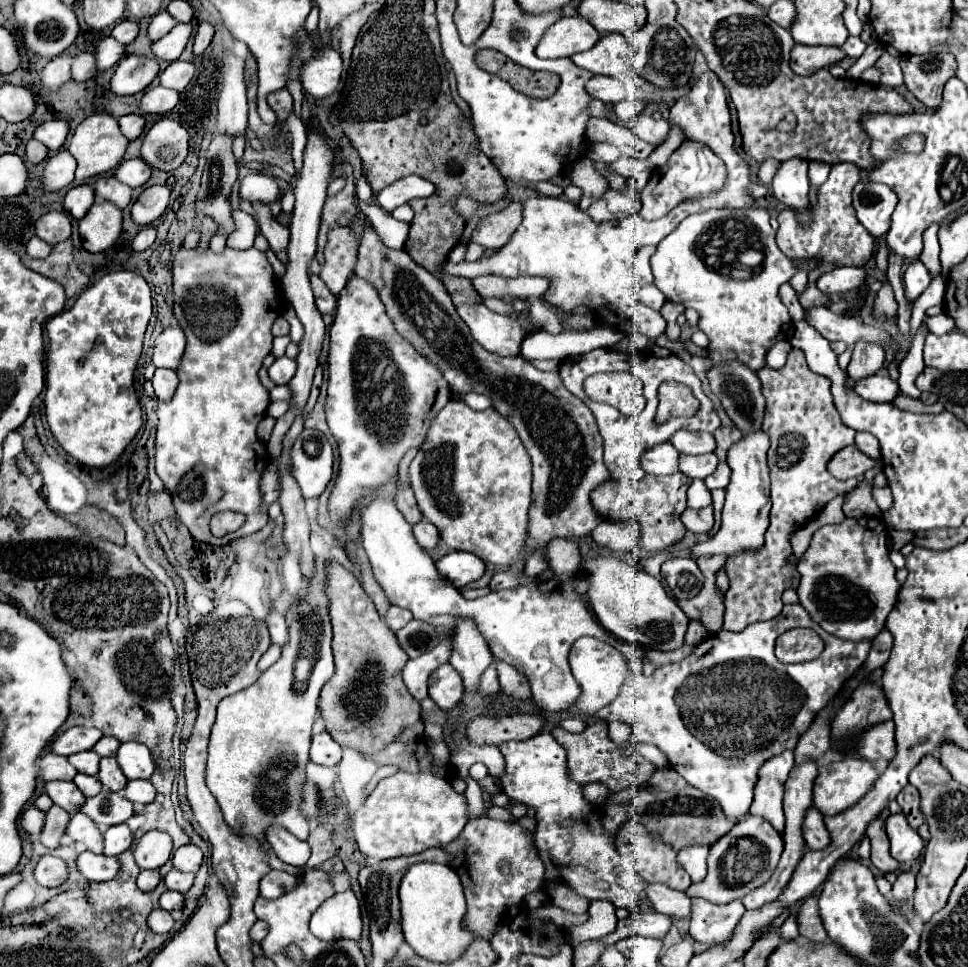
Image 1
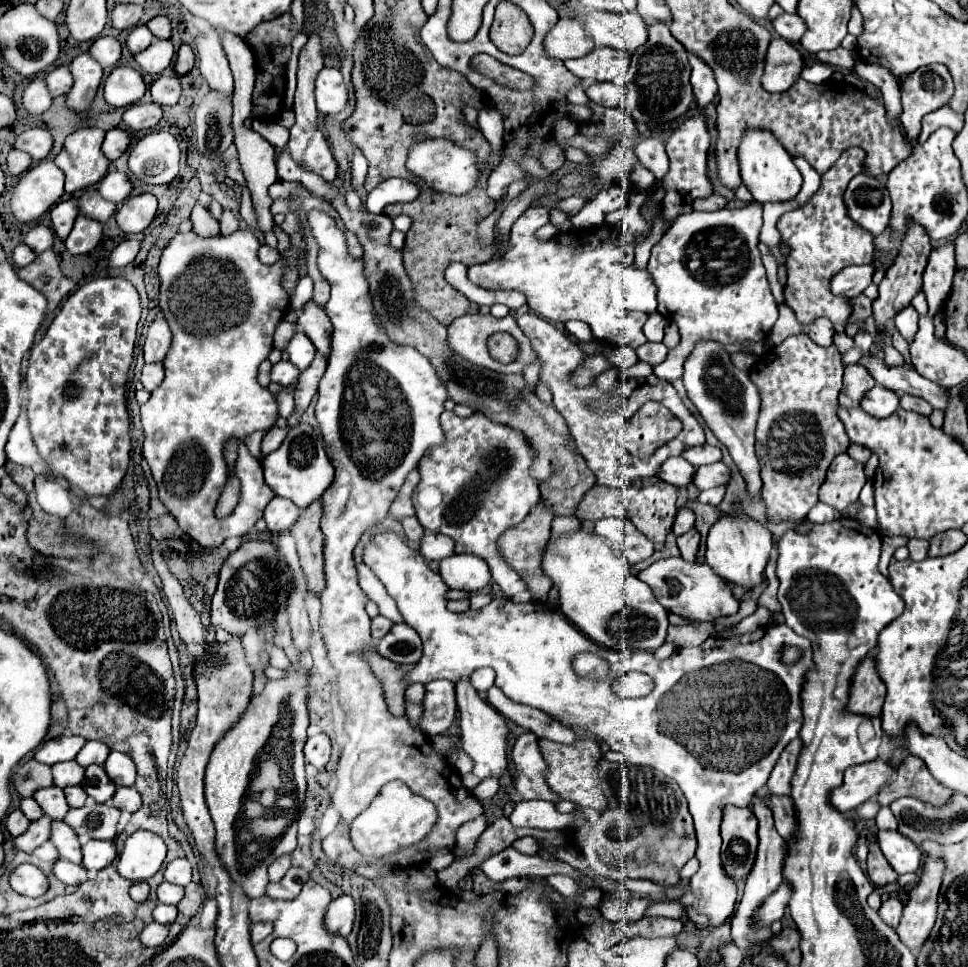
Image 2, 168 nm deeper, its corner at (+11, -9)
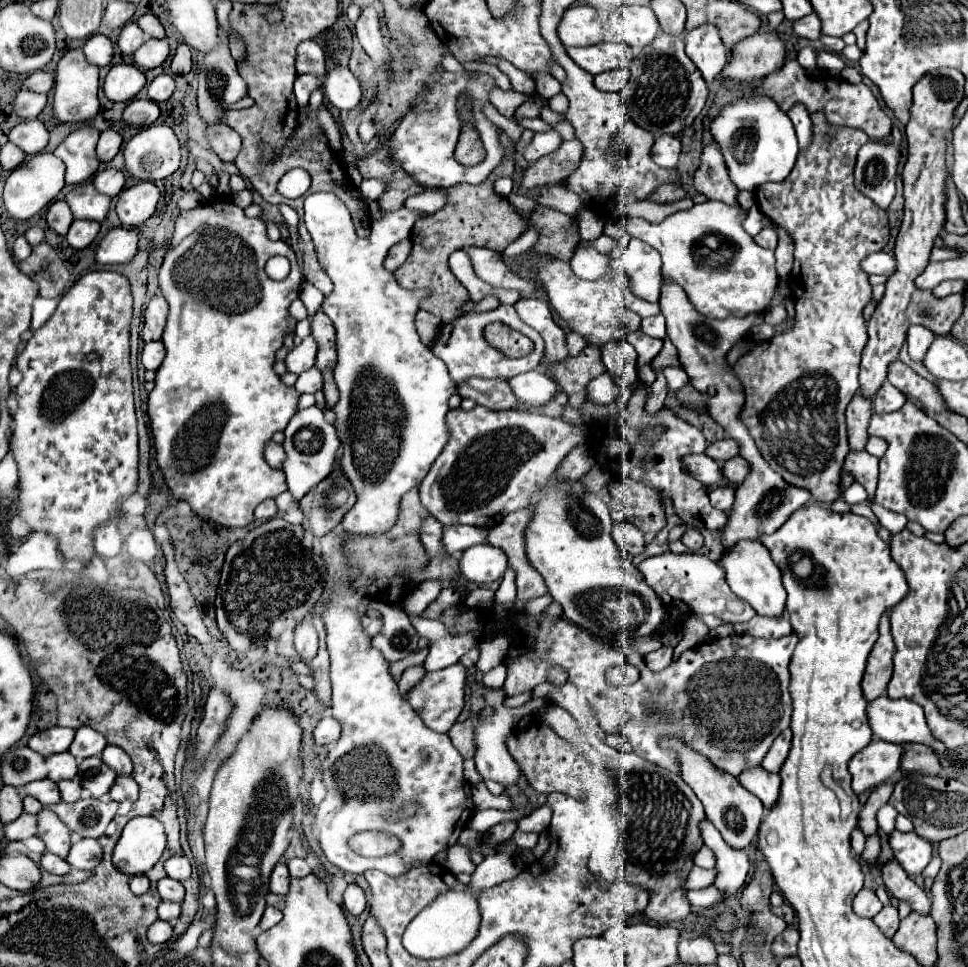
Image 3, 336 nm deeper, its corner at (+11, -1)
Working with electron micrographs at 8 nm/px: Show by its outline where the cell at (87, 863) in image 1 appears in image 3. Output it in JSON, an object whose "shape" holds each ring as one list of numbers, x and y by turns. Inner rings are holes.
{"shape":[[45,852,45,854,41,856,41,868,45,868,45,870,51,872,51,874,67,874,67,872,71,870,71,866,69,866,63,858,53,856,51,852]]}

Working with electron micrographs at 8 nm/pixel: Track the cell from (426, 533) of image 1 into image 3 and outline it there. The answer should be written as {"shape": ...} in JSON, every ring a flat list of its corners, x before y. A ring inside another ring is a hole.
{"shape":[[445,526,443,544,449,554,463,552,475,544,485,544,489,530,477,530,477,526]]}

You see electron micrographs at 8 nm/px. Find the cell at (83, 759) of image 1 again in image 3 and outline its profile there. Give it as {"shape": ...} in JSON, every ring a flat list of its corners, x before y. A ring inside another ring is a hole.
{"shape":[[61,752,61,754,53,754,47,760,47,768,49,774,47,778,53,782,61,782,61,780,73,780,77,776,77,760,69,754,69,752]]}

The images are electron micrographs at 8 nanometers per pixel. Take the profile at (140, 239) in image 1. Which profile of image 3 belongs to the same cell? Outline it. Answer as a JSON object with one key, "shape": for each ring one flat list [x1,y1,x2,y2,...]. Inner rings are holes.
{"shape":[[113,228,99,242,95,260,99,264,125,264,137,254,137,240,133,228]]}

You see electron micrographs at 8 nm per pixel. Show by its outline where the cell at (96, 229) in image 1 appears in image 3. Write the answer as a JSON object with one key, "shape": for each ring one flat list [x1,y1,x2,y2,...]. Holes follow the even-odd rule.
{"shape":[[75,220,67,232,67,242,73,248,87,248,95,236,99,234,99,222,91,222,91,220]]}

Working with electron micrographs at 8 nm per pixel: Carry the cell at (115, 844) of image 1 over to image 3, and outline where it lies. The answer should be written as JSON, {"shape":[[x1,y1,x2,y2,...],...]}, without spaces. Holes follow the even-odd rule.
{"shape":[[83,838,83,840,79,840,77,844,71,846,71,850,69,850,65,860,75,870,93,870,101,860,101,852,103,850,101,850,97,840]]}

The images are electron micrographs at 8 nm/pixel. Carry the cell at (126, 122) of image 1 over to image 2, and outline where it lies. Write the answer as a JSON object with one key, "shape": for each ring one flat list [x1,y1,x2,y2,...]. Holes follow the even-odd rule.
{"shape":[[111,128,103,142,103,152,109,160,117,160,131,144,131,136,123,128]]}

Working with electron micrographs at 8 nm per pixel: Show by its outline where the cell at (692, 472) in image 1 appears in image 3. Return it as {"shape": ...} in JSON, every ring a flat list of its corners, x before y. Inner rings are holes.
{"shape":[[735,456,723,464,723,474,731,484,741,484,749,476,749,462,745,462,741,456]]}

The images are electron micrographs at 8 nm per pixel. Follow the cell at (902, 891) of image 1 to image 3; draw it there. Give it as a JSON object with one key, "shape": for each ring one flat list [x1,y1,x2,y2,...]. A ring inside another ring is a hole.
{"shape":[[893,904,883,906,883,910,873,918,873,922,881,928,881,932,889,938,893,938,893,934,899,928,899,916,897,916,897,908]]}

